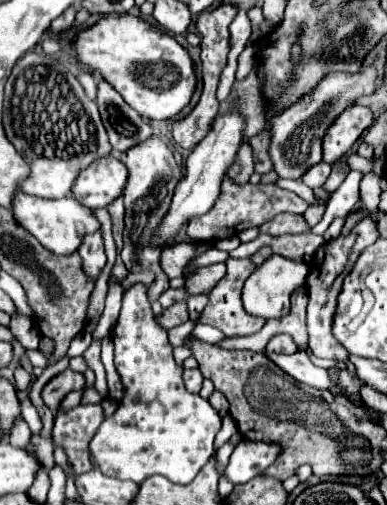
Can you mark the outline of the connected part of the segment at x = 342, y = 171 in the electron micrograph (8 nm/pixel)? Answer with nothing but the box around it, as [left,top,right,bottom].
[324,158,350,194]

